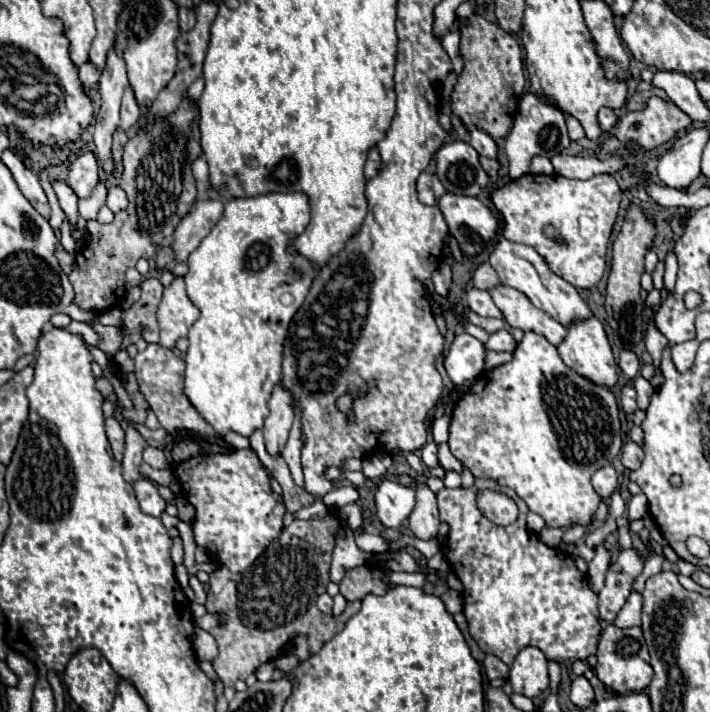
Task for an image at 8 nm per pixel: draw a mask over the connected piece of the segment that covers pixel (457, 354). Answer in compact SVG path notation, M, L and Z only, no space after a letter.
M461 333L449 347L445 371L455 385L477 379L485 371L485 345L469 333Z

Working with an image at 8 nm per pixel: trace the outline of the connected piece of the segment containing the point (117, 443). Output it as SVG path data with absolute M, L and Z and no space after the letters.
M111 417L111 419L105 421L105 431L107 431L109 443L111 443L113 457L121 463L121 459L123 459L123 449L125 449L125 435L123 435L123 429L119 427L119 423L117 423L115 417Z

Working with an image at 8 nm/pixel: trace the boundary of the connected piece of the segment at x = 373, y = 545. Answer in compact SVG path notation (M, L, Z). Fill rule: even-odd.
M371 533L355 535L355 543L365 553L383 553L383 551L389 549L387 539L383 539L381 535L371 535Z

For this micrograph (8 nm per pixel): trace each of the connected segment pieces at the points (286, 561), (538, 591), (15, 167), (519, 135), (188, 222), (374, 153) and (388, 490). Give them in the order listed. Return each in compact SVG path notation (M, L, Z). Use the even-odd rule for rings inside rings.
M335 513L331 519L321 521L297 521L285 525L283 533L267 553L263 553L247 571L231 573L227 567L211 573L209 593L207 593L207 615L197 619L197 625L211 633L219 645L219 655L213 659L215 673L225 683L225 695L235 693L233 685L237 679L247 679L255 669L279 655L283 643L291 637L307 635L311 653L319 653L323 643L333 639L359 611L359 603L347 603L343 615L323 615L317 609L317 597L325 593L329 583L329 565L333 545L327 543L325 535L333 535L339 529L339 517ZM221 615L225 621L221 623Z
M475 479L471 489L441 489L437 501L441 521L447 521L451 527L443 551L465 587L463 615L481 651L499 657L507 665L527 645L539 647L547 659L555 661L585 661L589 655L595 655L601 635L597 595L571 557L543 545L535 533L527 531L525 517L529 509L513 489L501 487L491 479ZM481 489L511 497L519 507L517 521L507 527L491 523L475 503Z
M11 149L3 151L1 161L11 169L13 177L15 177L15 181L17 181L21 193L27 197L27 201L29 201L45 219L49 219L51 207L49 207L47 195L45 195L45 191L43 191L43 187L41 187L37 175L35 175L33 171L29 171L29 169L21 163L21 159L17 159L17 157L13 155Z
M525 93L519 101L513 127L511 127L509 135L505 137L505 153L509 159L509 177L519 179L519 177L527 175L533 157L541 155L541 157L551 159L567 147L569 147L569 135L567 135L563 113L553 105L541 103L535 95Z
M197 201L197 207L193 207L193 211L181 219L181 223L175 227L173 233L173 253L175 253L175 261L183 263L187 261L189 253L199 247L199 243L203 241L203 237L215 227L215 223L219 221L223 213L223 203L221 201Z
M373 147L369 151L369 159L367 159L367 165L365 165L365 177L367 179L373 179L377 173L379 173L379 167L381 167L381 155L379 151Z
M383 479L375 493L377 519L385 527L399 527L415 507L415 487Z

